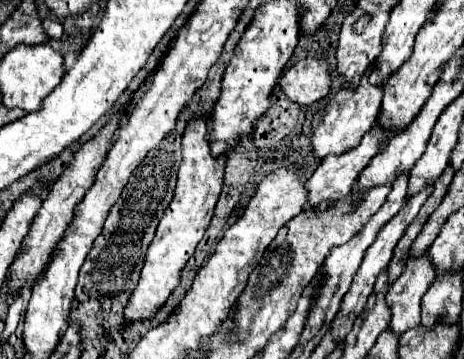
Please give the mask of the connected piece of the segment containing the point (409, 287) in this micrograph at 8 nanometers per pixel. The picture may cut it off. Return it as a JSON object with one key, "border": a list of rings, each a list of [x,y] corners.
{"border":[[[423,254],[421,258],[407,260],[403,274],[391,284],[385,300],[391,308],[391,324],[389,330],[395,334],[403,334],[411,328],[417,328],[421,322],[421,296],[427,292],[431,282],[435,280],[435,270]]]}

